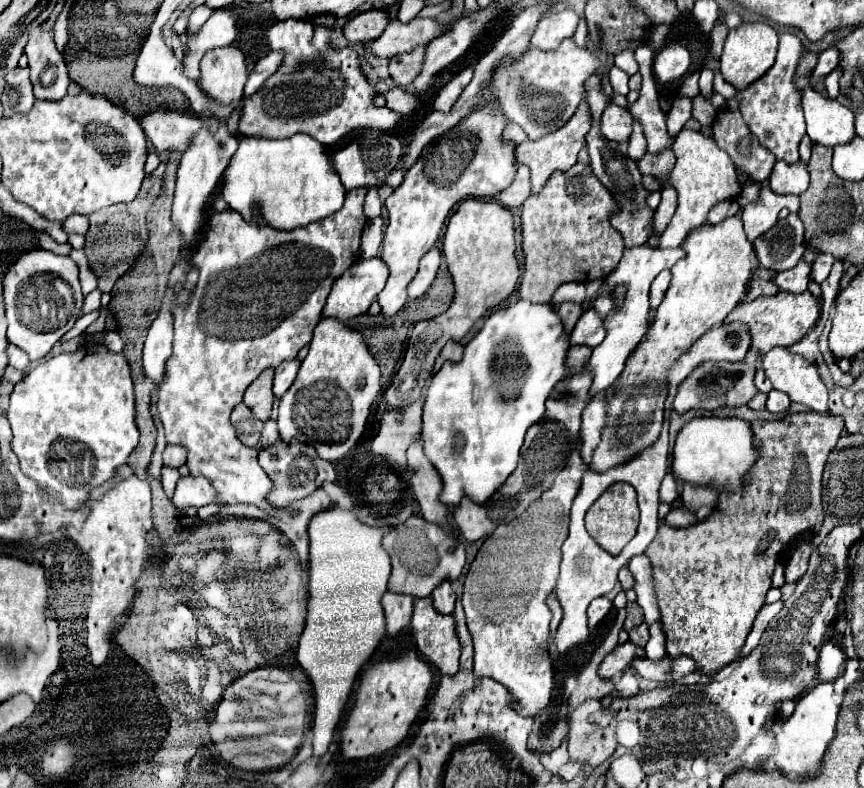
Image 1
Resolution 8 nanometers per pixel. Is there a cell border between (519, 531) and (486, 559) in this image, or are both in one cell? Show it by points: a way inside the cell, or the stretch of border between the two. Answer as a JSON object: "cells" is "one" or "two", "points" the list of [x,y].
{"cells":"one","points":[[505,552]]}

